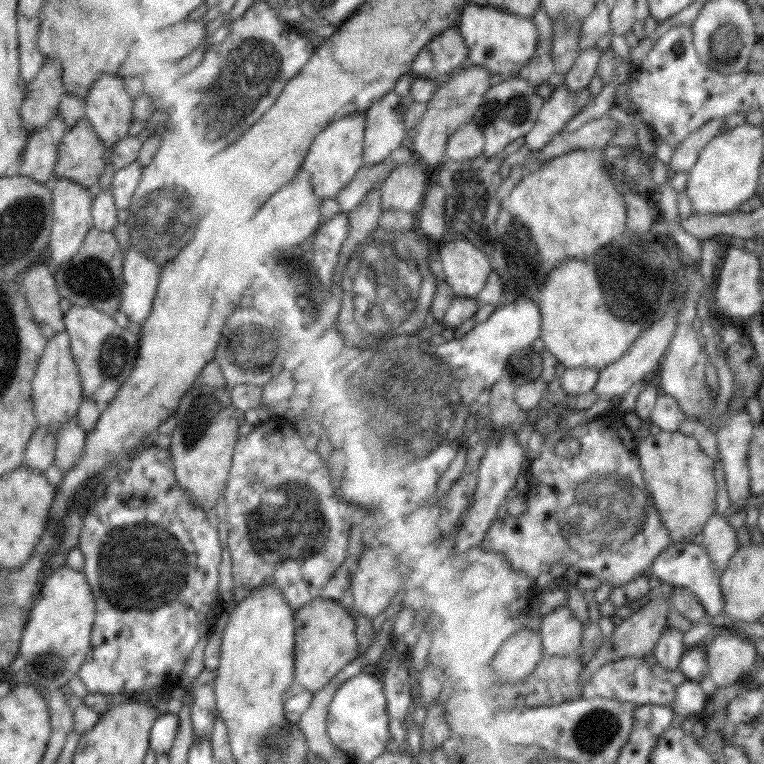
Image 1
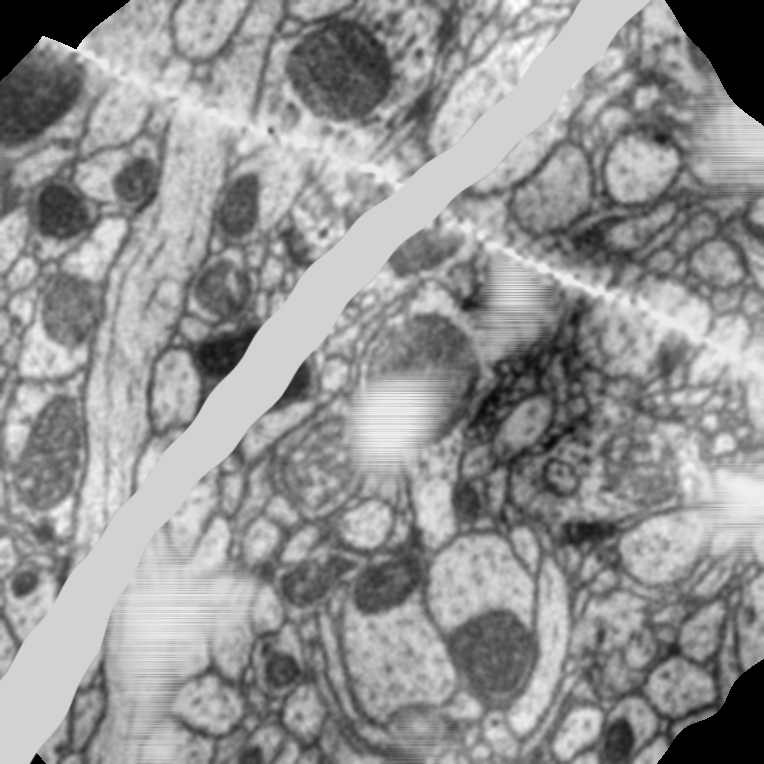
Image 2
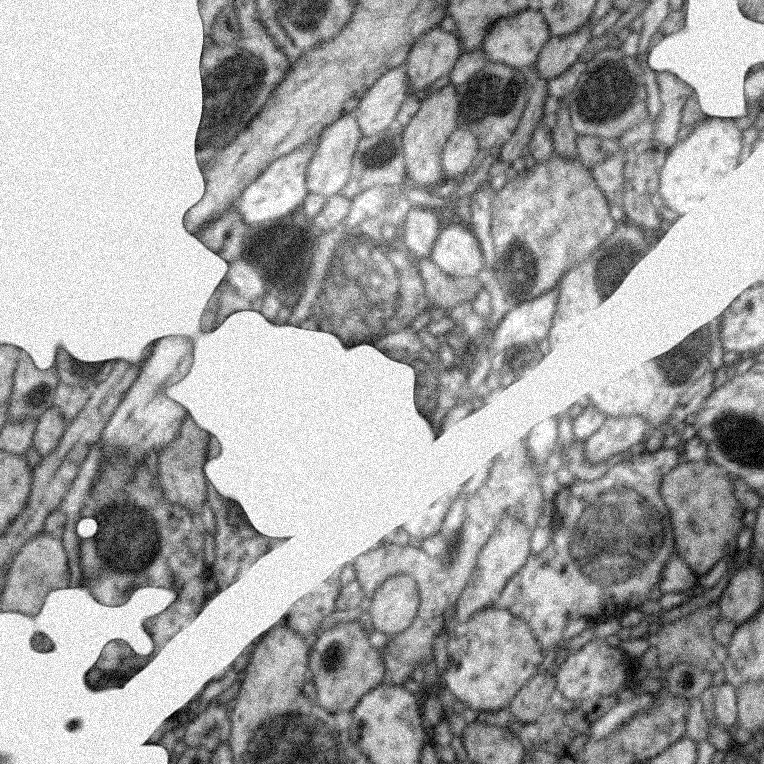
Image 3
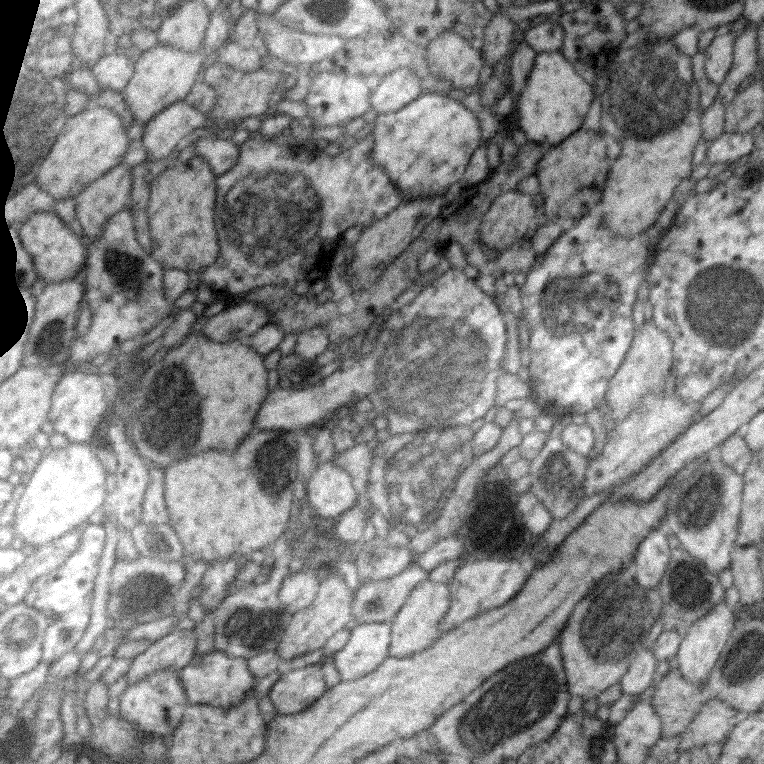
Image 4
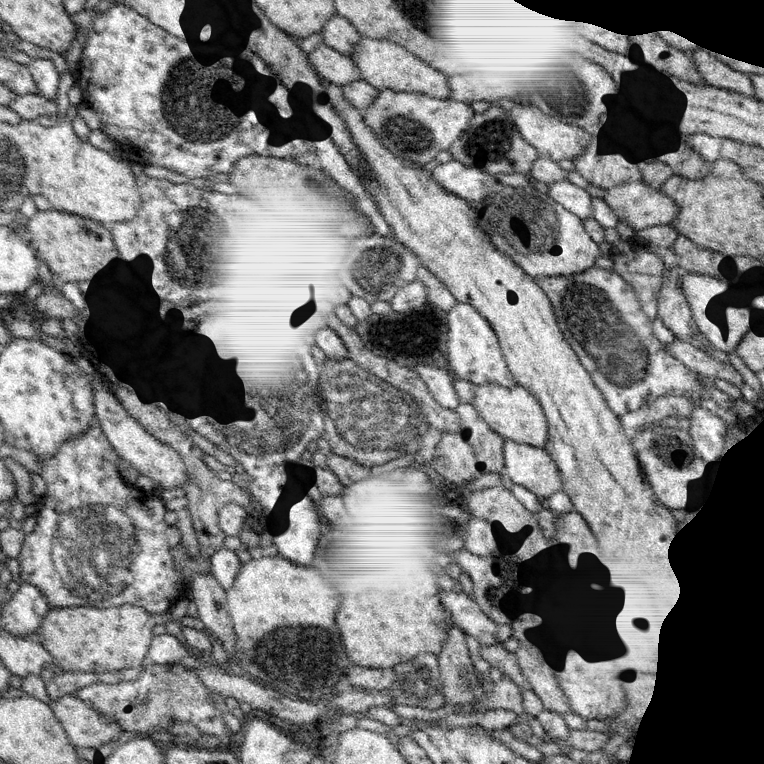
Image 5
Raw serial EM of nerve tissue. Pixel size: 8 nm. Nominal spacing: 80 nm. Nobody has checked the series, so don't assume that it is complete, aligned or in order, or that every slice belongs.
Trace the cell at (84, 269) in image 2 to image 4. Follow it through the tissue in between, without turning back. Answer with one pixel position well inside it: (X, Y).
(650, 560)

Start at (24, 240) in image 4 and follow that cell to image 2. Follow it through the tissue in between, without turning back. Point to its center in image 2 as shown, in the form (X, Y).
(676, 687)

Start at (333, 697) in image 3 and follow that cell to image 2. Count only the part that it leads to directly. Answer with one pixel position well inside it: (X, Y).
(551, 201)

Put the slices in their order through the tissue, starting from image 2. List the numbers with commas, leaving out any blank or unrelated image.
2, 1, 5, 4, 3

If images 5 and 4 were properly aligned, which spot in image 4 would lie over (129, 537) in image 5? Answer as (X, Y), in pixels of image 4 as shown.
(287, 246)

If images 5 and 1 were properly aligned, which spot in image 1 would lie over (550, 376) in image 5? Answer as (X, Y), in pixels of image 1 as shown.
(293, 134)

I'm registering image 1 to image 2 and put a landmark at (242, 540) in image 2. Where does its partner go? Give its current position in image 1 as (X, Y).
(392, 165)

